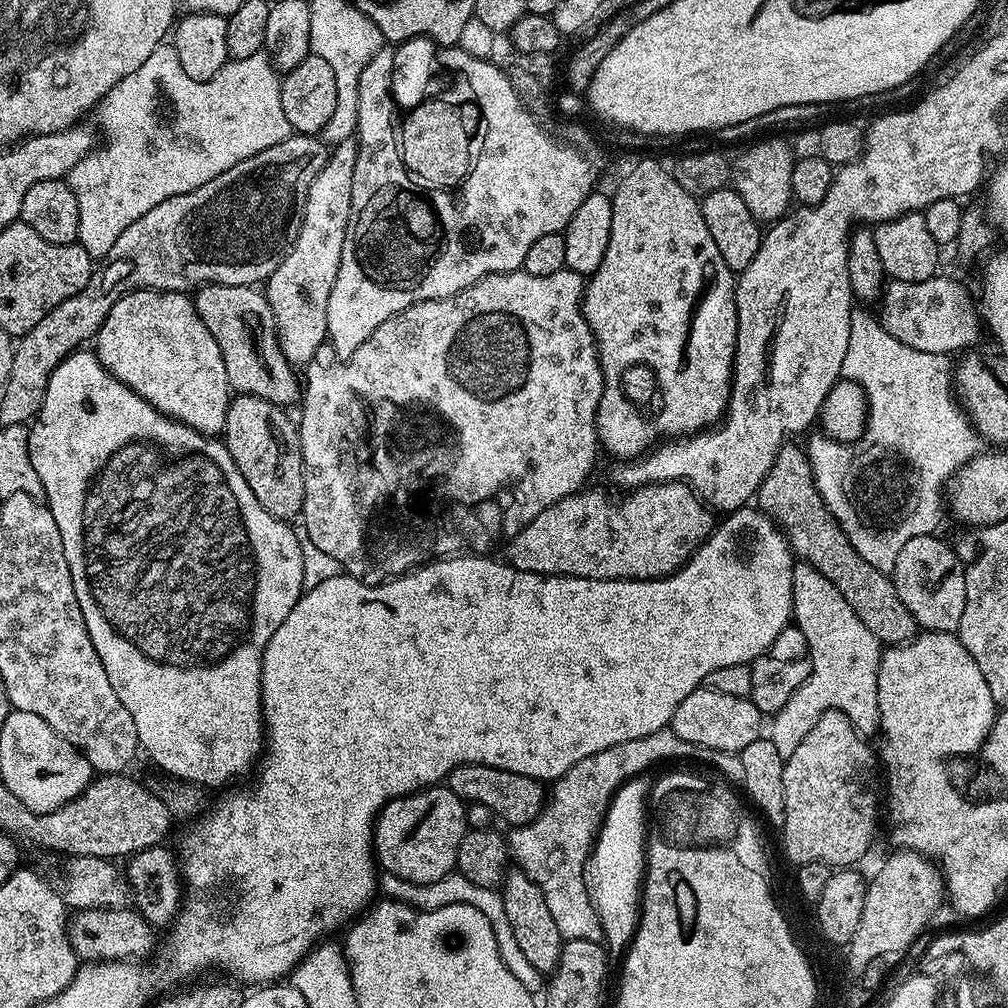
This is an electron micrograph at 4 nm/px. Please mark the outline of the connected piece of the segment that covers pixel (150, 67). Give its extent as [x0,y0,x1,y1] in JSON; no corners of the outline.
[66,42,293,258]

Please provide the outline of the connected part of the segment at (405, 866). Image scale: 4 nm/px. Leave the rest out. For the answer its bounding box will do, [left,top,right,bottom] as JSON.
[372,786,469,884]

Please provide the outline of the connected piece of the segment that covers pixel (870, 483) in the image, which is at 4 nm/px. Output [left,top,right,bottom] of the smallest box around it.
[806,306,982,573]

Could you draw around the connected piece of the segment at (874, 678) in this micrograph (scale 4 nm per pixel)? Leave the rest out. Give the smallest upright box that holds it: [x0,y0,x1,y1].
[768,562,882,760]

